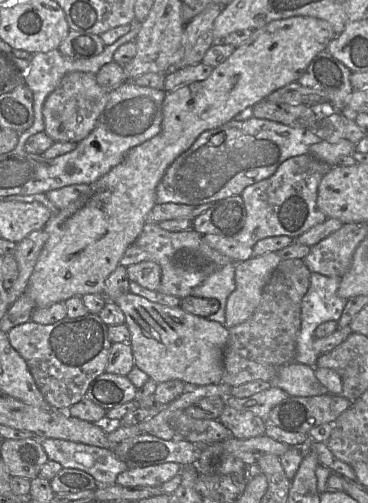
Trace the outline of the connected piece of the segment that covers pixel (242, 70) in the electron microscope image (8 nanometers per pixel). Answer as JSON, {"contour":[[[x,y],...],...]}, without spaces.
{"contour":[[[293,16],[285,19],[275,20],[267,25],[256,29],[250,39],[237,46],[235,51],[221,64],[214,67],[211,74],[204,80],[194,81],[182,86],[179,86],[171,91],[166,92],[162,105],[162,127],[160,132],[151,139],[137,145],[132,148],[123,161],[111,168],[106,174],[100,177],[98,180],[89,185],[88,191],[81,195],[77,200],[69,204],[68,206],[60,209],[56,214],[53,214],[49,222],[44,227],[47,233],[47,241],[45,242],[34,266],[26,294],[34,301],[36,307],[47,308],[55,303],[65,302],[67,299],[74,296],[83,296],[85,294],[103,294],[105,293],[105,280],[107,277],[120,265],[120,260],[127,249],[127,247],[135,241],[140,235],[145,223],[149,220],[149,213],[152,208],[157,204],[156,202],[156,188],[160,180],[162,179],[166,169],[170,164],[183,152],[189,149],[197,138],[207,130],[217,128],[225,123],[229,123],[236,115],[245,110],[246,108],[252,108],[257,103],[265,100],[269,94],[275,90],[286,86],[289,83],[296,82],[301,75],[307,70],[312,60],[323,50],[325,50],[328,44],[335,38],[336,33],[333,26],[325,20],[318,19],[309,16]]]}

